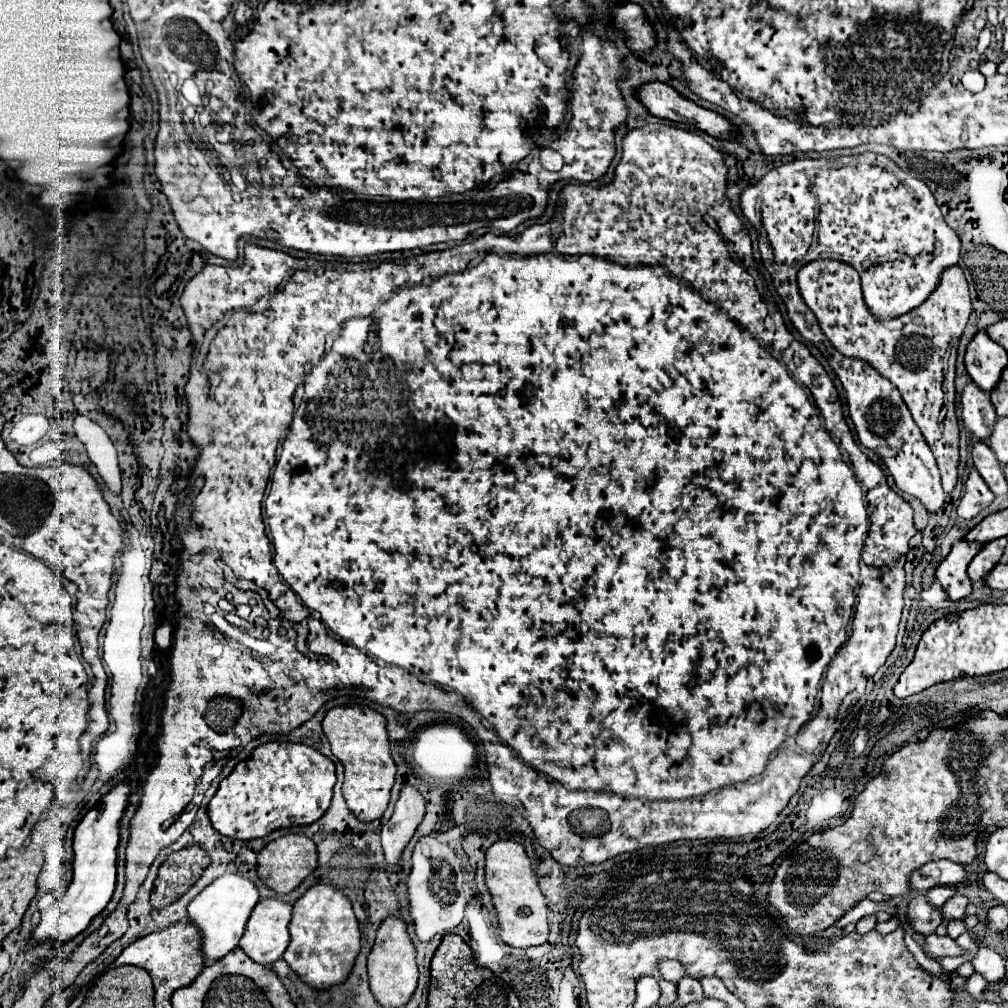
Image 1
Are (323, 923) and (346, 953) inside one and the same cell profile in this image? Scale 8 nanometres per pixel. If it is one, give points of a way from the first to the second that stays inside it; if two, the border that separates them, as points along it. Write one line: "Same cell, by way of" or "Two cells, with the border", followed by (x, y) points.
Same cell, by way of (332, 939)

